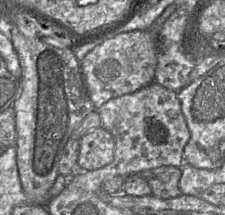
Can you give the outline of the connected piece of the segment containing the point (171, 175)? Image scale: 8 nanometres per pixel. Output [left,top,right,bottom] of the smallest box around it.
[131,166,182,199]

